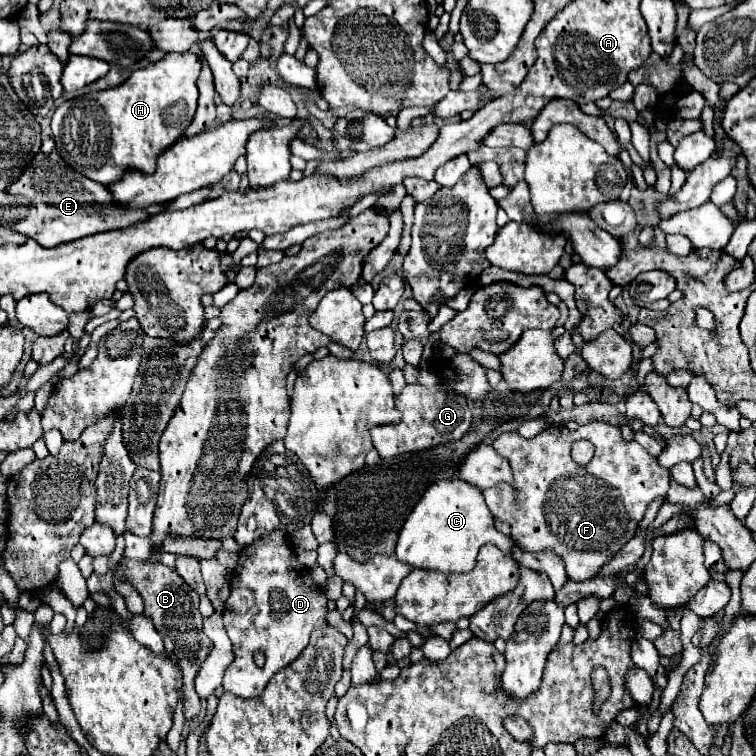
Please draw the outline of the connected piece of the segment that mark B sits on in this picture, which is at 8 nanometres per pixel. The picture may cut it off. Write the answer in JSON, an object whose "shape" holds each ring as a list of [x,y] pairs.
{"shape":[[[144,561],[144,563],[140,563],[138,571],[124,573],[124,579],[142,595],[144,615],[148,619],[152,619],[156,631],[162,637],[170,637],[176,643],[174,655],[178,659],[178,667],[184,673],[184,695],[182,695],[184,717],[186,719],[196,717],[200,713],[200,697],[194,691],[194,677],[196,677],[200,665],[204,663],[204,659],[208,657],[210,647],[212,647],[212,641],[202,633],[202,615],[198,611],[200,597],[188,585],[184,585],[184,581],[180,579],[180,575],[176,571],[168,569],[162,563]]]}

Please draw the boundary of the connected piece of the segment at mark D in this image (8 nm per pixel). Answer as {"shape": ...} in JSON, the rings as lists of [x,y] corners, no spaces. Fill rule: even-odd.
{"shape":[[[276,531],[276,535],[268,535],[264,539],[258,539],[256,543],[250,543],[248,547],[244,547],[240,551],[240,559],[238,559],[238,567],[234,571],[232,583],[230,583],[230,597],[224,605],[224,627],[226,633],[234,645],[234,663],[232,667],[228,667],[226,675],[224,675],[224,691],[240,695],[244,699],[252,699],[252,697],[260,697],[264,687],[270,683],[270,679],[284,667],[288,667],[308,645],[310,633],[314,629],[326,627],[326,595],[322,589],[318,589],[314,585],[314,581],[308,575],[308,569],[298,563],[294,549],[286,543],[286,535],[282,531]],[[262,651],[266,655],[266,665],[262,669],[256,667],[254,663],[254,653]]]}

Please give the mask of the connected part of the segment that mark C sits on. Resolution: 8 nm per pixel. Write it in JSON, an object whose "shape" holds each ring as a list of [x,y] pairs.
{"shape":[[[450,479],[434,483],[408,515],[396,545],[396,557],[416,569],[462,573],[472,571],[476,555],[482,545],[492,543],[504,552],[513,548],[513,540],[494,527],[494,517],[488,511],[482,489],[462,481]]]}

